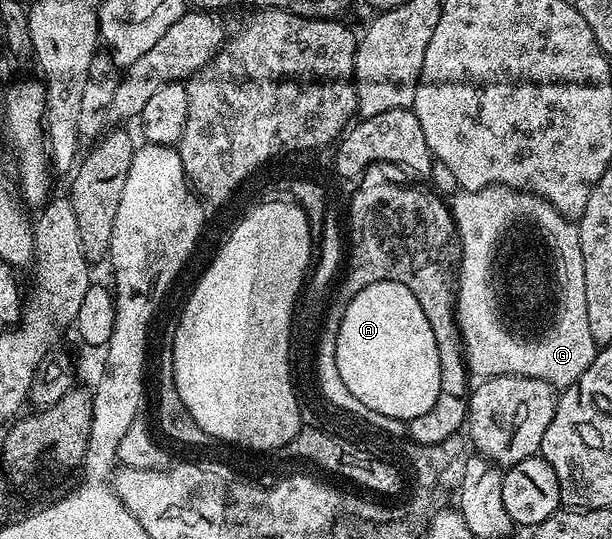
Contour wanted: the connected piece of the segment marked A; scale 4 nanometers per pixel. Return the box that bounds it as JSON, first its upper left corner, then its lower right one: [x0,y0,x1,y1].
[336,281,443,423]

